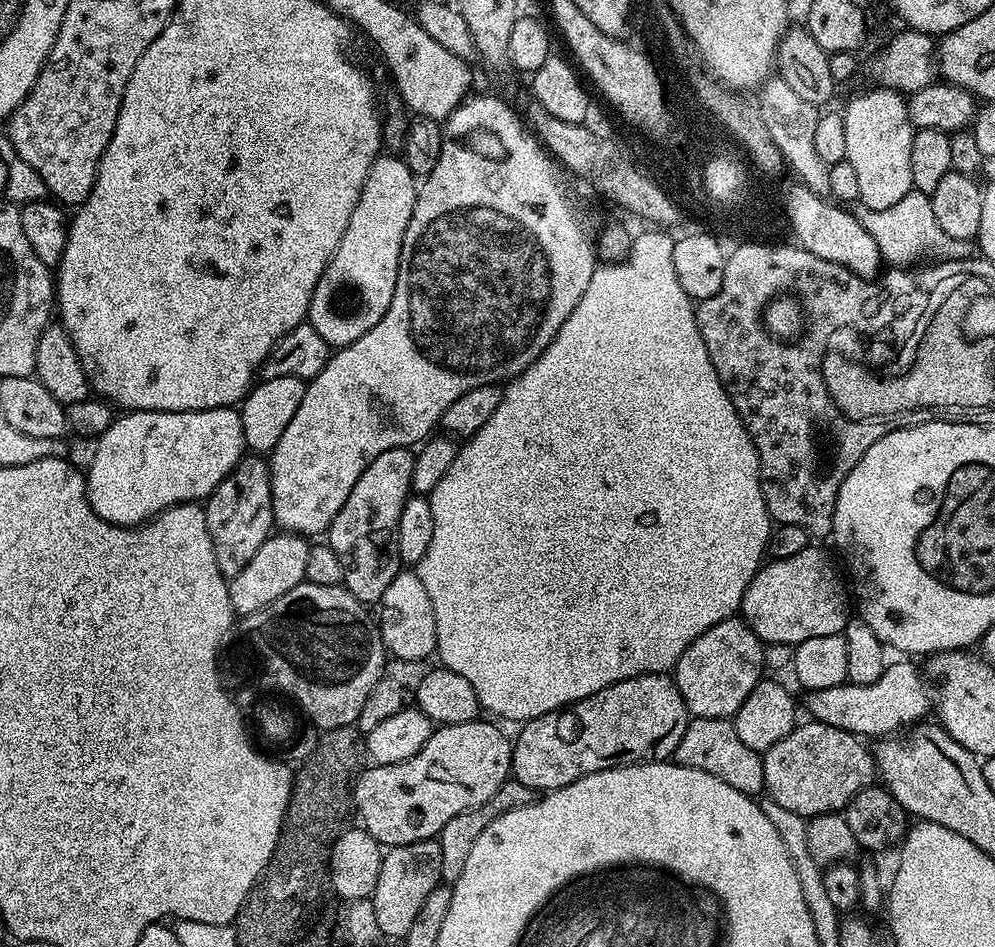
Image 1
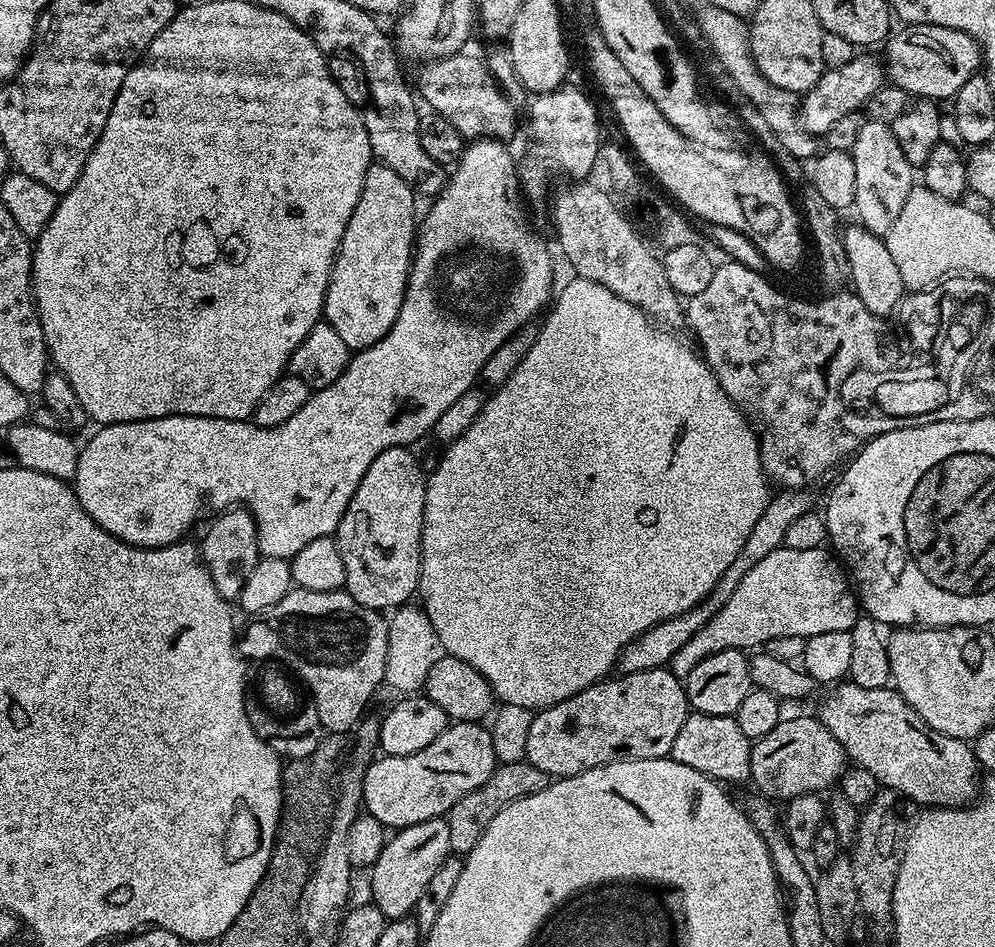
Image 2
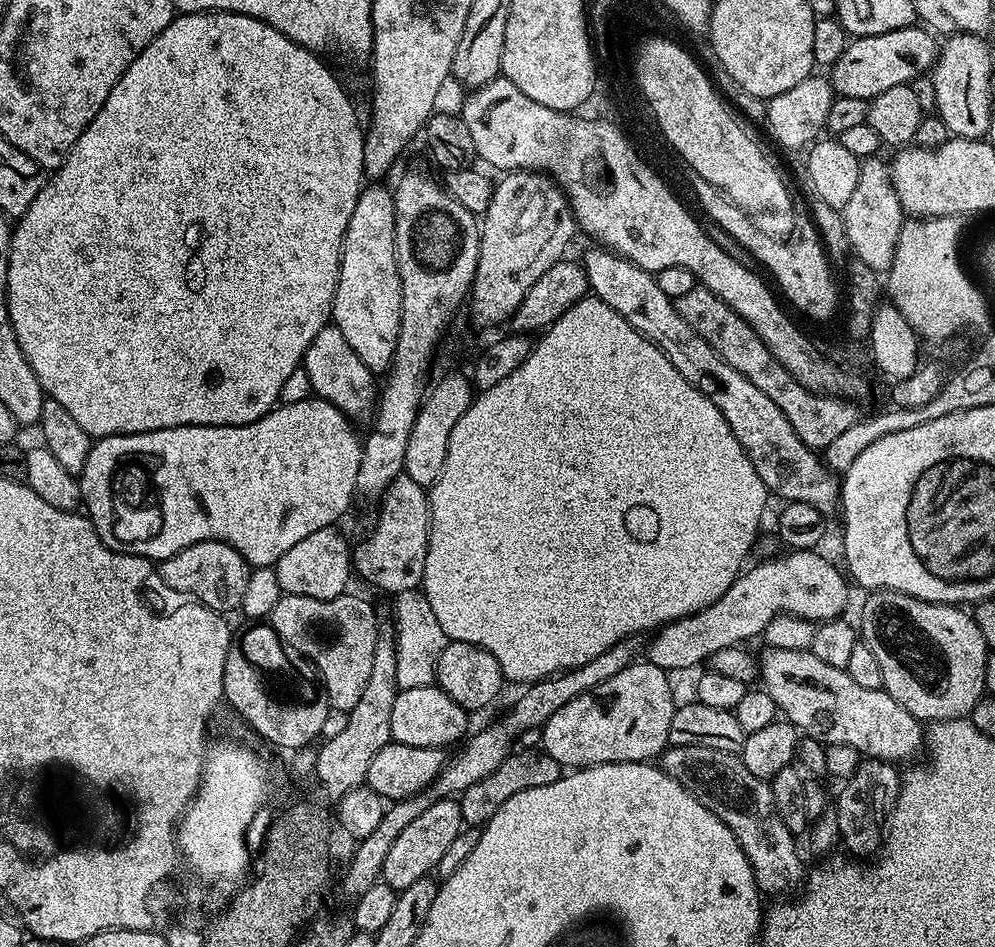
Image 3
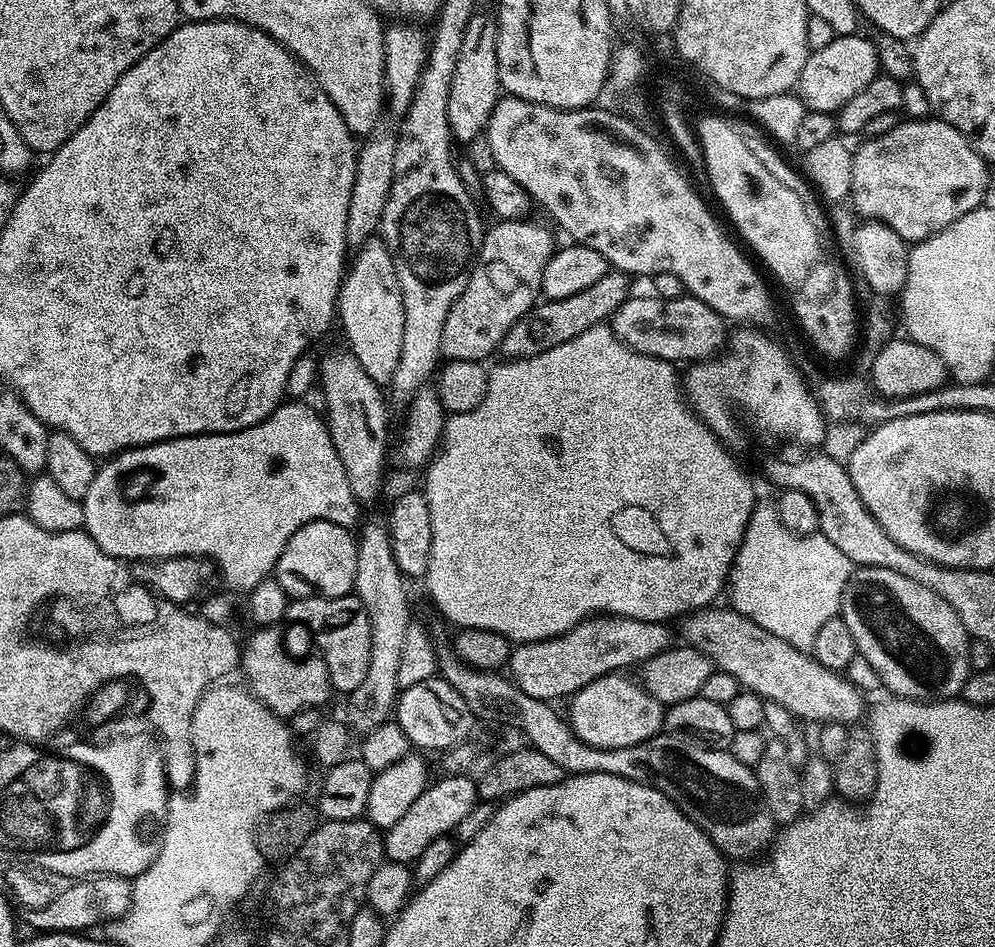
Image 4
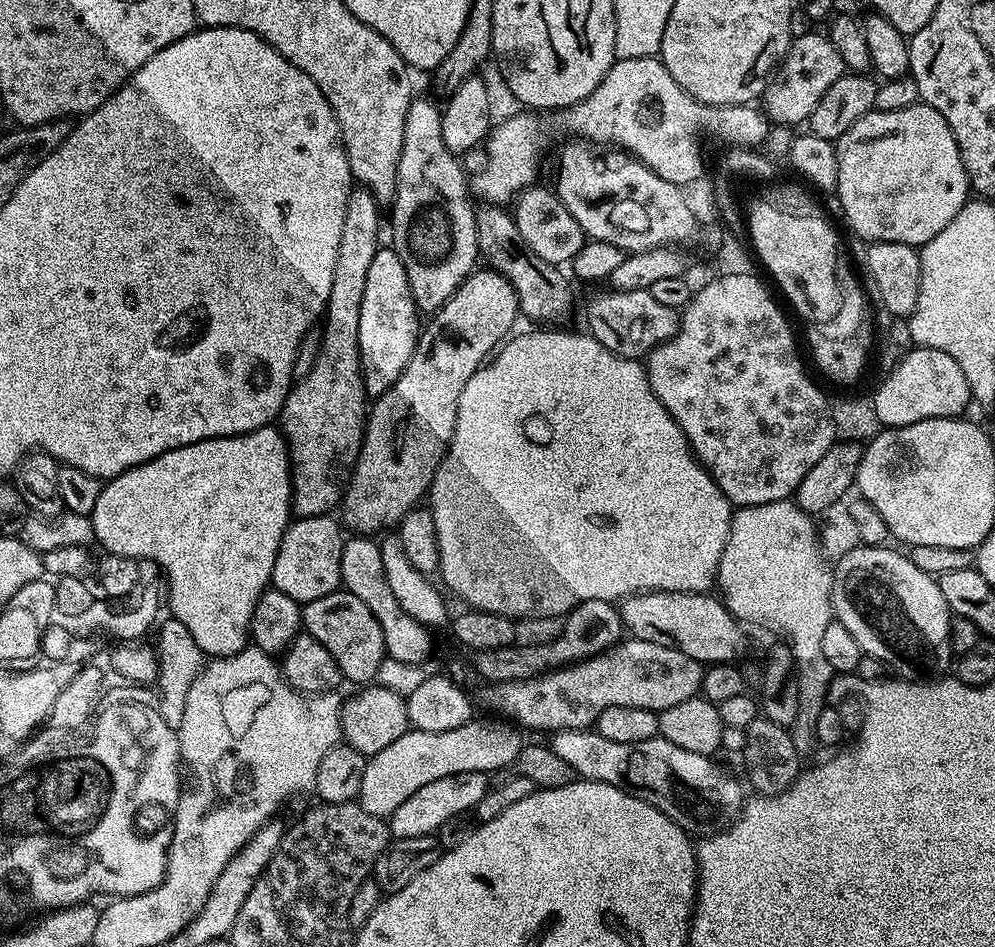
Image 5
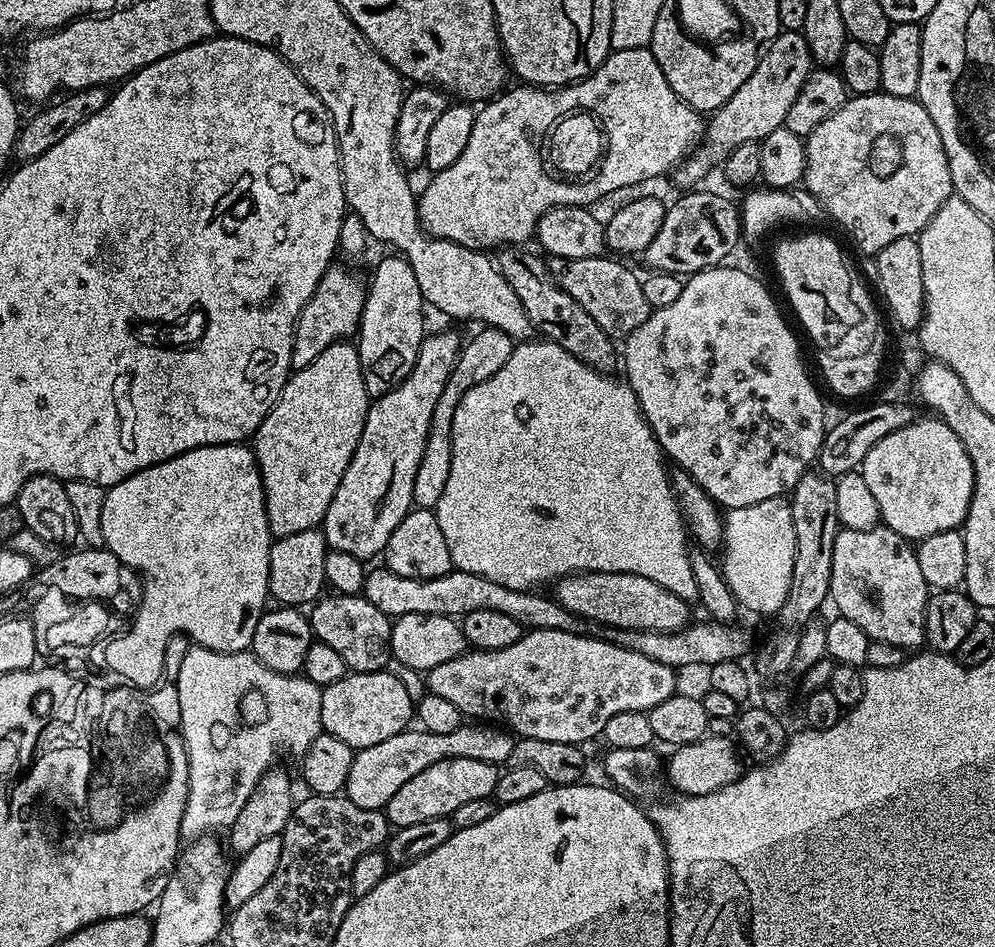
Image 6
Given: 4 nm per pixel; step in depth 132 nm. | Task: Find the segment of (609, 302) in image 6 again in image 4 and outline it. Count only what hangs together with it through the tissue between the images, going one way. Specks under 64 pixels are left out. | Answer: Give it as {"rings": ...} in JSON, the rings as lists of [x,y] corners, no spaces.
{"rings":[[[655,294],[647,295],[633,295],[610,318],[612,332],[627,348],[669,362],[699,362],[713,359],[725,347],[726,321],[706,306],[706,302],[687,294],[678,300],[661,300]]]}

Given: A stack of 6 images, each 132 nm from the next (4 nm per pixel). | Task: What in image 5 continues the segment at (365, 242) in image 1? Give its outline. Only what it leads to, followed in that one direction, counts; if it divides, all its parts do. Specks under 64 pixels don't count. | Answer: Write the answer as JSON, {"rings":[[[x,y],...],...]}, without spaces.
{"rings":[[[382,246],[374,254],[374,263],[366,273],[366,294],[362,294],[362,314],[358,318],[358,346],[360,347],[360,373],[364,376],[364,391],[369,397],[375,398],[402,374],[402,370],[410,362],[416,349],[416,337],[422,331],[421,321],[416,321],[418,309],[410,282],[406,278],[406,266],[402,266],[402,258],[390,246]]]}

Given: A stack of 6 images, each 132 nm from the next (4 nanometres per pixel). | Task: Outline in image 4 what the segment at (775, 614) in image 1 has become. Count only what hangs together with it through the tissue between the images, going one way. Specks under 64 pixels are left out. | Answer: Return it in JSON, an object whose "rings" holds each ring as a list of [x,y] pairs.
{"rings":[[[597,614],[589,616],[588,619],[561,636],[529,644],[516,644],[512,649],[512,655],[508,658],[506,668],[510,673],[512,683],[519,686],[530,698],[557,702],[556,700],[562,699],[563,696],[565,698],[575,696],[578,690],[582,690],[582,686],[590,686],[590,682],[594,682],[598,678],[609,676],[612,672],[623,673],[625,670],[632,670],[628,669],[632,667],[635,669],[637,666],[645,664],[650,658],[667,651],[674,644],[673,629],[671,632],[668,628],[671,627],[659,620],[646,622],[638,618]]]}

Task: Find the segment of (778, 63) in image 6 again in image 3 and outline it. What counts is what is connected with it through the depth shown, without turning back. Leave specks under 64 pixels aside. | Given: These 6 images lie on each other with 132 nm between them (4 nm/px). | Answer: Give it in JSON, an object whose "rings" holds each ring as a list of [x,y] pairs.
{"rings":[[[920,26],[890,30],[890,34],[857,36],[849,39],[848,49],[840,55],[838,62],[830,66],[833,93],[836,96],[873,100],[882,94],[882,90],[910,84],[917,76],[927,73],[936,63],[937,55],[937,37]]]}

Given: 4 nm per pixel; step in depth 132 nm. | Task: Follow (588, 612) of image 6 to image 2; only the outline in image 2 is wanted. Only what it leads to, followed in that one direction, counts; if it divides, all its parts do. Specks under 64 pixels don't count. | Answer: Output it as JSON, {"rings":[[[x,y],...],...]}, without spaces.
{"rings":[[[841,682],[831,692],[828,704],[822,705],[818,711],[819,722],[830,730],[830,734],[834,734],[834,738],[838,738],[842,750],[855,767],[865,768],[874,774],[877,785],[899,794],[905,801],[913,800],[916,804],[924,804],[920,806],[933,808],[959,808],[977,791],[978,765],[969,741],[950,738],[926,726],[926,722],[922,722],[920,715],[900,697],[895,687],[863,689],[851,682]]]}

